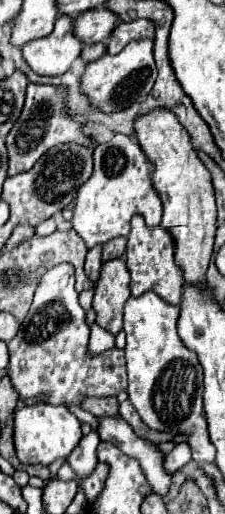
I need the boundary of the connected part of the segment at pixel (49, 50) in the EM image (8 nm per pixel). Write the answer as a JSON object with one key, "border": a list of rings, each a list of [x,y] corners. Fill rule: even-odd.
{"border":[[[61,16],[47,38],[39,38],[21,48],[25,62],[35,74],[61,76],[81,54],[83,44],[71,34],[71,18]]]}

